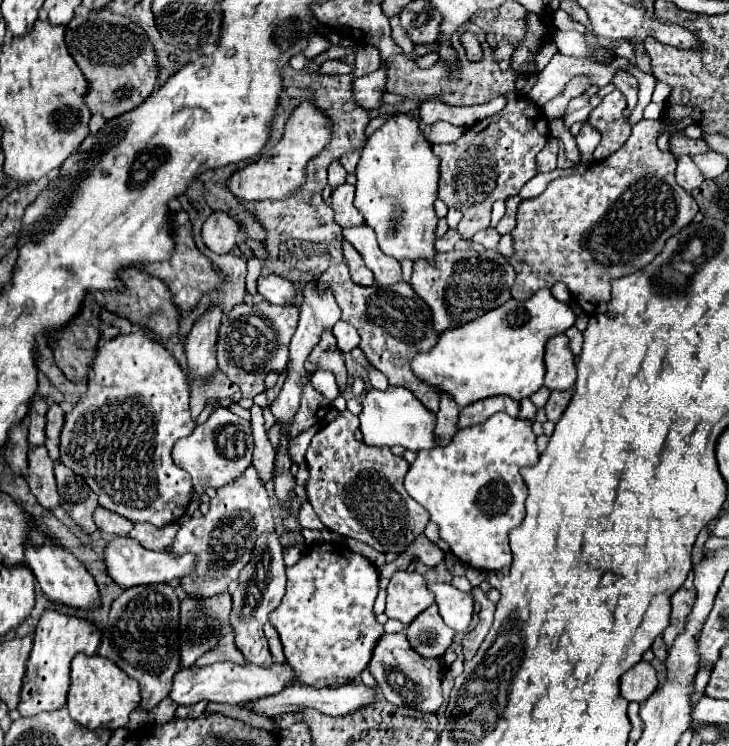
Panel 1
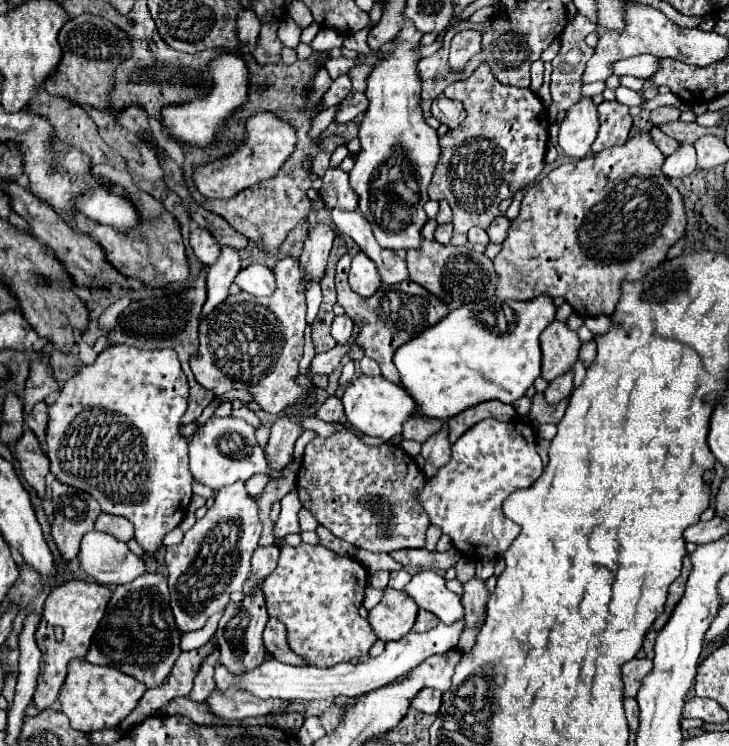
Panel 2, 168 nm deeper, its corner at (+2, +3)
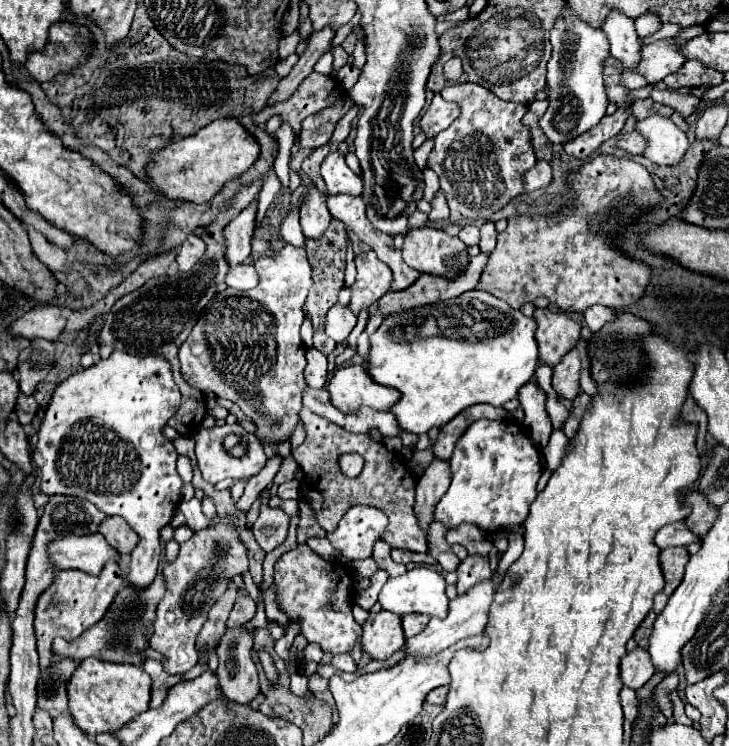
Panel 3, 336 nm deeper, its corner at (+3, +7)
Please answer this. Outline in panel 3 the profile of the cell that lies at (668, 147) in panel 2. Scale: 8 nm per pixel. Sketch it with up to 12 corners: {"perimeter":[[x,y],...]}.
{"perimeter":[[638,130],[626,132],[618,146],[630,154],[644,154],[648,140]]}

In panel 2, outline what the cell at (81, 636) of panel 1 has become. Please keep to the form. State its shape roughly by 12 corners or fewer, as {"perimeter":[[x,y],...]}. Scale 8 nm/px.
{"perimeter":[[63,582],[43,606],[33,706],[51,708],[85,658],[109,586]]}

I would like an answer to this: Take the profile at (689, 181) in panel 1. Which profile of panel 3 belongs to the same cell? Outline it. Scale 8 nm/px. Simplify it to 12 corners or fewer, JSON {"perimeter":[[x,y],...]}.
{"perimeter":[[660,114],[640,120],[644,156],[658,166],[678,164],[686,134]]}

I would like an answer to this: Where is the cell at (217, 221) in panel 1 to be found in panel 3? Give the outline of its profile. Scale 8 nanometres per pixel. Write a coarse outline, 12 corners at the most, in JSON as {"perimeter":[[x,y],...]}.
{"perimeter":[[190,234],[180,246],[176,262],[188,272],[206,252],[204,240]]}

